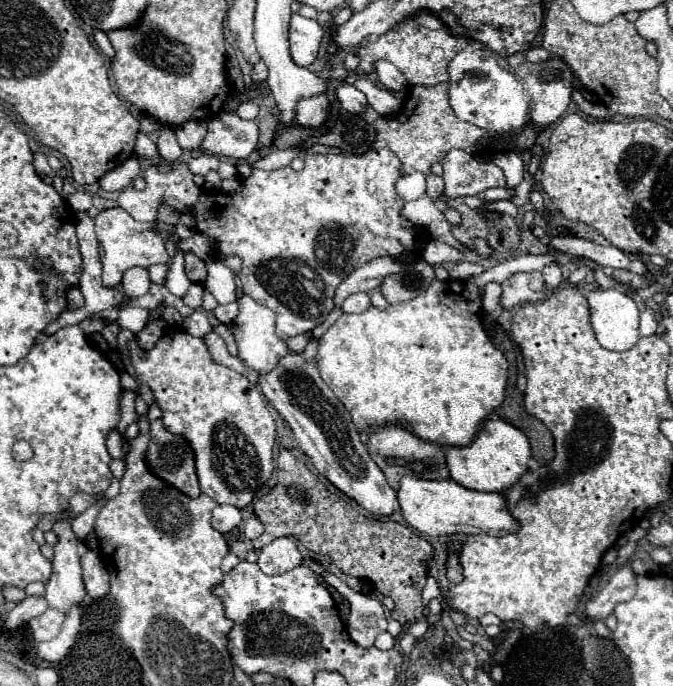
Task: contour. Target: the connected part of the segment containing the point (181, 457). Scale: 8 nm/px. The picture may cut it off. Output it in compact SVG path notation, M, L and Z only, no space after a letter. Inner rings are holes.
M154 420L150 424L150 448L146 454L146 462L156 476L170 482L184 494L192 498L200 496L194 452L182 436L168 432L162 420Z

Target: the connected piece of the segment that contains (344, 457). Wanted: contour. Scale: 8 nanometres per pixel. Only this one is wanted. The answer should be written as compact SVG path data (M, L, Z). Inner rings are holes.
M312 338L302 354L284 356L284 360L280 360L280 364L268 372L268 376L260 376L260 388L268 402L288 422L298 446L322 476L326 476L340 492L356 500L368 512L376 516L390 516L400 510L396 492L390 488L376 462L370 458L356 426L350 420L350 412L320 378L314 362L316 348L318 340Z

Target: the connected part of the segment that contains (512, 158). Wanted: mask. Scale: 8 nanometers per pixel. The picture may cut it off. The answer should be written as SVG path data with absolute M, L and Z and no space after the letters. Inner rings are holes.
M498 152L498 154L494 154L492 162L504 170L506 188L516 188L522 182L524 162L522 162L520 154L516 154L516 152Z

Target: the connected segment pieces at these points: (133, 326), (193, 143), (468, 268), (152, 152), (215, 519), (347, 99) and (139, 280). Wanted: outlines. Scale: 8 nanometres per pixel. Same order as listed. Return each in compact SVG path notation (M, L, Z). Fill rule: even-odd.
M124 306L124 308L120 308L118 324L120 324L122 328L128 328L128 330L132 330L134 334L138 334L138 332L146 326L148 316L150 316L150 312L144 310L144 308L138 308L138 306Z
M192 120L176 128L176 138L182 150L200 150L200 144L206 132L208 132L208 126L204 120Z
M460 261L455 267L449 272L451 280L464 281L471 276L477 276L484 272L484 268L476 263Z
M138 132L136 154L138 154L140 158L156 158L156 156L158 156L158 148L156 148L156 144L154 144L144 132Z
M216 506L212 512L212 526L222 534L236 528L240 520L242 520L242 512L236 506Z
M344 82L336 88L336 96L338 96L338 102L342 104L344 110L352 112L352 114L364 114L366 112L366 106L368 106L368 100L366 96L356 90L352 84Z
M130 268L122 278L122 290L128 298L144 296L150 288L150 278L144 268Z

